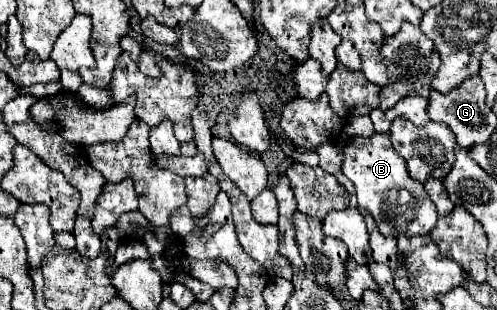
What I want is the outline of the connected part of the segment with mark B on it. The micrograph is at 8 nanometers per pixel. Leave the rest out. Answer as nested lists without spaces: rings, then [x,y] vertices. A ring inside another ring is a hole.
[[[374,133],[368,139],[350,139],[344,147],[342,173],[354,183],[358,205],[368,209],[384,237],[426,235],[436,225],[438,213],[422,183],[416,183],[406,169],[404,157],[390,143],[388,133]]]

